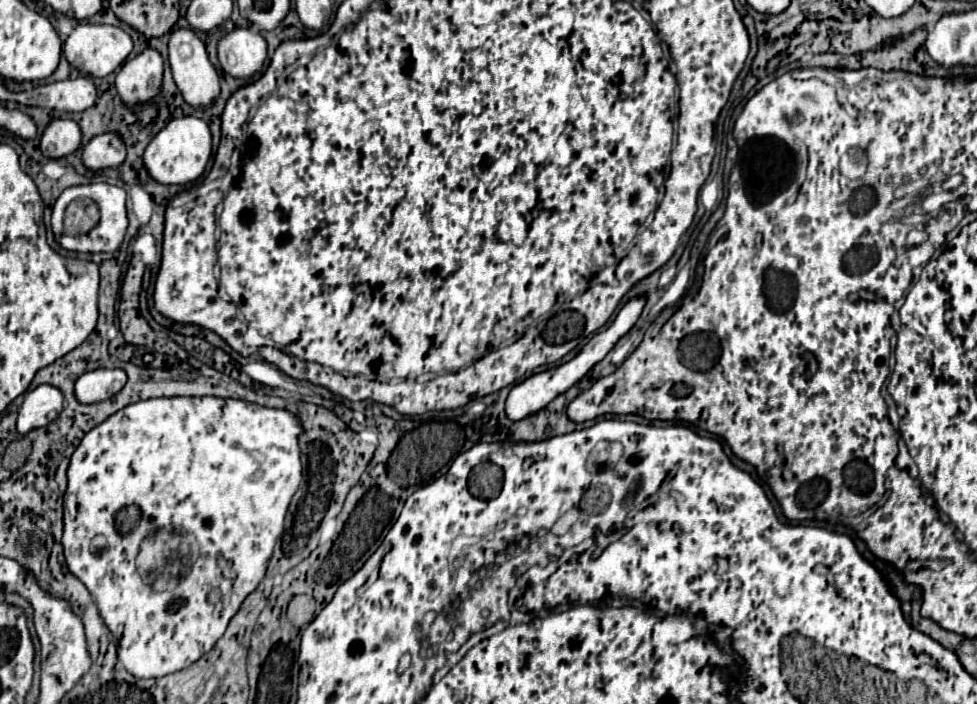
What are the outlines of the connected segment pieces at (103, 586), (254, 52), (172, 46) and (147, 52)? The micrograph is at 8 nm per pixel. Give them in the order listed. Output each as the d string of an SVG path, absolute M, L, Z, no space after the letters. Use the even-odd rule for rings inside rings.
M177 396L177 398L151 398L151 400L141 400L135 404L125 406L123 410L115 412L113 416L109 416L105 422L101 422L99 426L95 426L91 432L85 434L85 438L81 440L81 444L77 446L77 450L71 456L71 464L67 470L67 478L69 478L69 486L67 492L77 496L77 516L73 522L67 524L65 534L63 534L63 550L65 550L65 560L69 570L87 586L87 590L91 592L93 600L99 606L101 618L105 620L107 628L113 632L115 636L115 644L117 644L117 656L121 660L121 664L137 678L159 678L177 670L187 668L189 664L193 664L195 660L199 660L203 654L207 654L215 642L223 636L229 620L233 618L233 614L239 610L241 602L247 598L247 594L251 594L257 584L261 582L261 578L265 576L265 568L267 562L273 554L273 546L277 536L283 532L283 520L285 520L285 512L287 506L291 502L291 496L295 494L299 482L301 482L301 462L299 462L299 448L297 448L297 436L301 434L301 426L297 422L297 418L293 414L289 414L287 410L273 410L273 408L265 408L259 404L249 404L243 400L231 400L231 398L215 398L215 396L203 396L203 398L185 398L185 396ZM129 504L137 504L141 508L141 522L139 526L127 534L127 538L123 534L117 532L115 526L115 514L129 506ZM161 526L181 526L187 528L187 532L195 534L197 542L199 542L199 560L193 564L193 572L185 578L185 582L181 582L173 592L161 592L155 594L155 590L151 586L147 586L143 582L143 578L137 574L135 570L135 556L139 552L139 544L141 540L153 532L155 528ZM219 552L223 554L225 560L229 560L235 566L235 580L233 584L223 576L221 568L219 568Z
M235 28L219 40L219 62L235 78L253 76L267 58L267 42L253 28Z
M175 28L169 38L169 66L175 78L177 88L181 90L185 102L191 106L211 106L211 102L219 96L219 74L207 58L205 44L191 28Z
M145 48L135 58L127 60L117 76L115 86L127 106L139 106L159 94L163 78L163 58L155 48Z

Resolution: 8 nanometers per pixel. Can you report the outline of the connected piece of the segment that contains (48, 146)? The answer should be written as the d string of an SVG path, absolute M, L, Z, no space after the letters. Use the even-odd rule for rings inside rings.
M53 118L43 136L41 136L41 152L47 158L63 158L75 152L81 144L79 124L71 118Z

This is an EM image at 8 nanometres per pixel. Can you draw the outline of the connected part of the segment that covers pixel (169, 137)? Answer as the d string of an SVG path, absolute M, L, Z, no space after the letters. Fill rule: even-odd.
M195 116L173 118L147 146L143 158L149 174L161 184L187 184L197 180L211 156L211 130L209 124Z

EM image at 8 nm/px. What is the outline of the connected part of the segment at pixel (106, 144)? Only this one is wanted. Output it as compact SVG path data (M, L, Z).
M105 132L91 138L89 144L83 148L83 164L91 170L115 168L123 160L125 160L125 144L113 132Z

